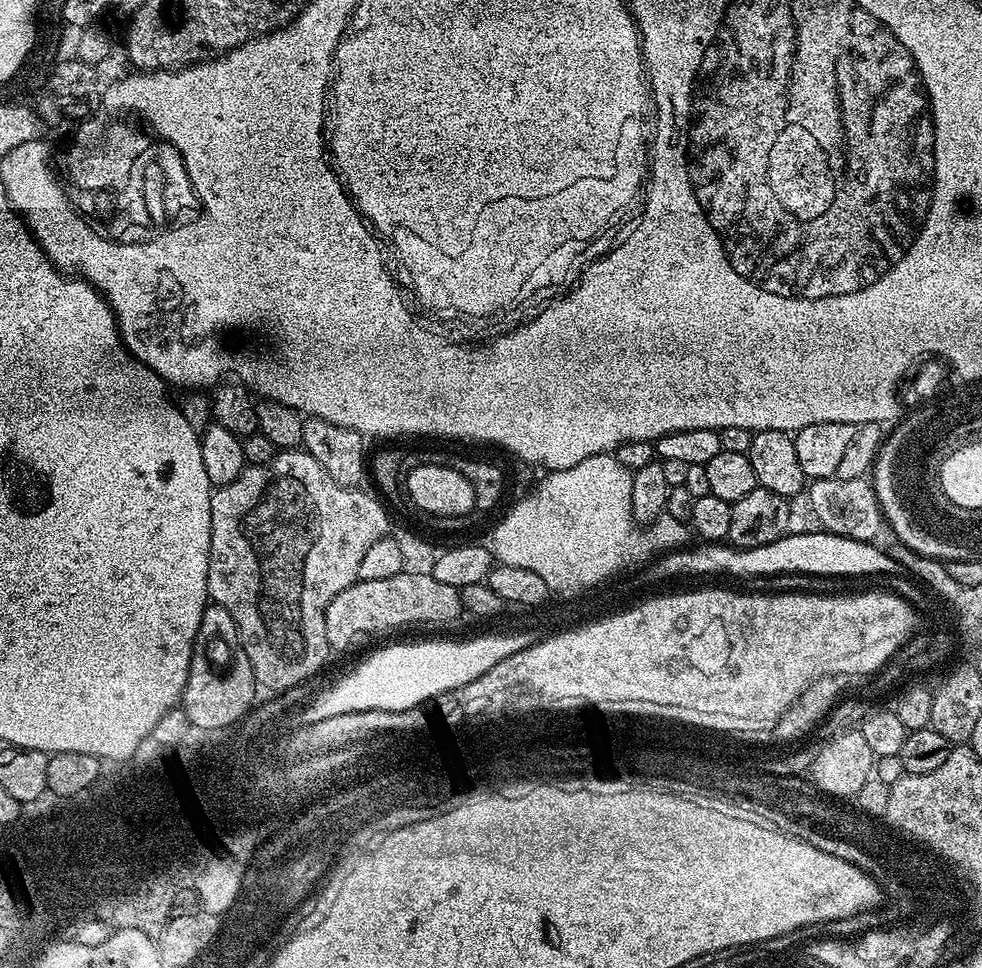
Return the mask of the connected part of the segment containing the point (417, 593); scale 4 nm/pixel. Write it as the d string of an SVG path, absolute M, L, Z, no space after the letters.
M405 570L394 574L394 578L377 580L357 580L334 602L330 602L326 614L326 638L333 653L348 652L355 644L360 644L364 636L380 636L407 624L444 624L462 612L460 593L446 582L438 582L427 571Z

